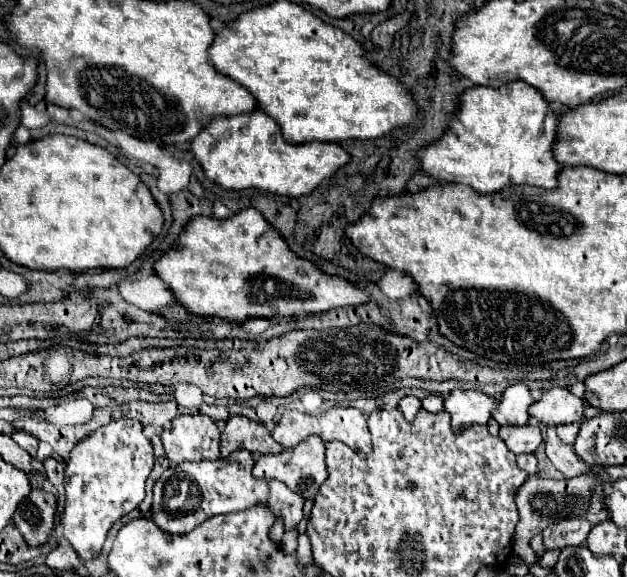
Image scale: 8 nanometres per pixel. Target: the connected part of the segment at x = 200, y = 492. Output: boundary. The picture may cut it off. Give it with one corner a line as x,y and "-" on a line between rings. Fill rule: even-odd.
237,450
231,456
219,458
215,462
185,462
179,466
169,466
155,482
151,518
165,532
187,534
215,514
239,512
255,506
257,502
267,502
275,516
285,518
285,530
297,526
303,518
305,498
289,490
283,482
255,478
251,472
253,466
255,460
247,450

